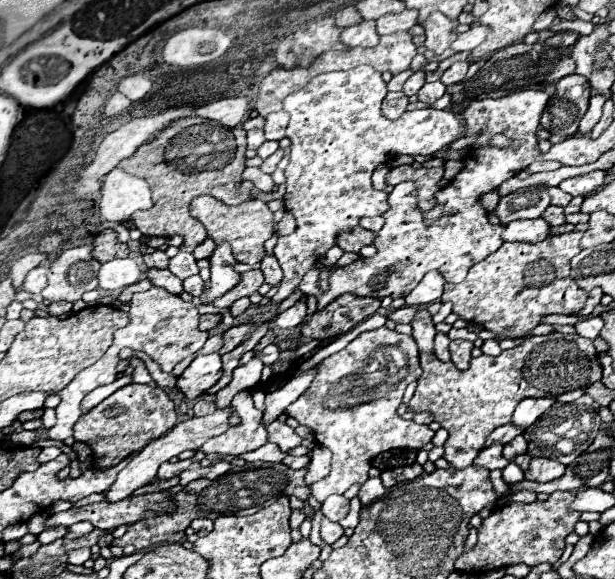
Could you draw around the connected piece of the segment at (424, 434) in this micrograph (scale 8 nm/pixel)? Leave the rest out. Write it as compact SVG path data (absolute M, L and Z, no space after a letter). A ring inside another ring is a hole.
M385 326L363 332L343 350L317 364L317 376L311 386L287 406L287 414L299 424L311 428L315 440L333 452L331 474L311 484L317 500L325 500L331 494L345 494L351 484L363 484L367 480L371 460L377 454L393 448L419 450L431 442L435 432L429 426L419 426L413 424L413 420L397 416L407 384L421 376L417 358L417 344L411 336ZM375 336L381 336L383 342L379 344Z

